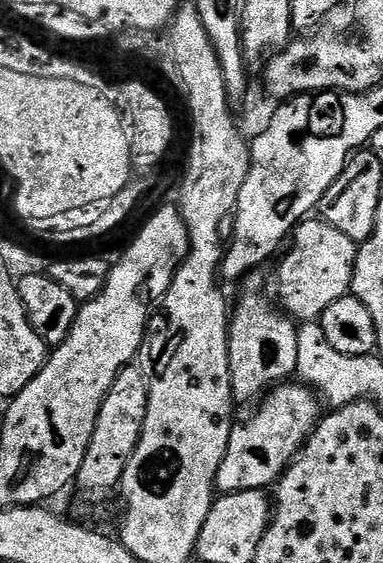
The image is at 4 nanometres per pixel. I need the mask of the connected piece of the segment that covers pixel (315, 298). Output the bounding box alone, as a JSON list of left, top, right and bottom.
[277,218,358,321]

